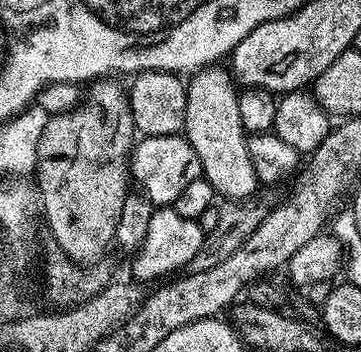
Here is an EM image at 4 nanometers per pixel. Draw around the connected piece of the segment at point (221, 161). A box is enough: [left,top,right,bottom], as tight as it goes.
[182,65,258,201]

